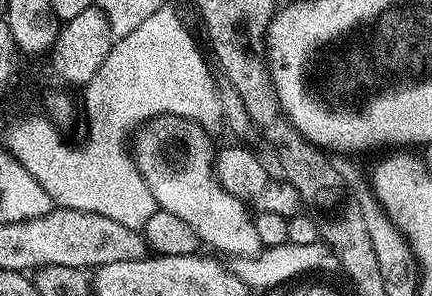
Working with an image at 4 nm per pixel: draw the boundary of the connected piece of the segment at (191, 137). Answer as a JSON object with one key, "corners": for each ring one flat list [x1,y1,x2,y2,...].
{"corners":[[159,117,141,129,132,155,148,190,152,190,155,205,188,222,205,247,215,248,210,249,215,253,227,252,230,258,257,256,263,246,256,234,254,216,243,201,228,194,215,180,207,136,192,122]]}

